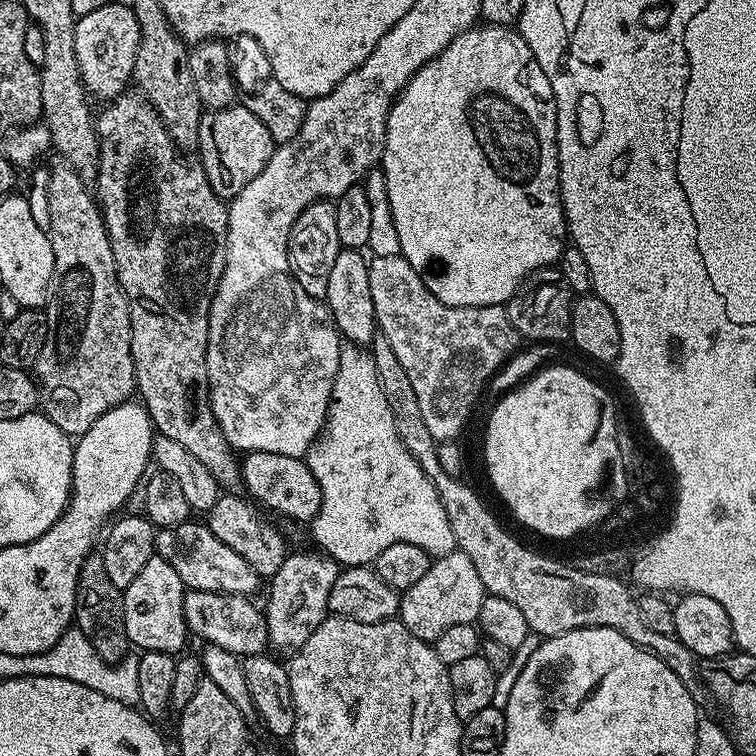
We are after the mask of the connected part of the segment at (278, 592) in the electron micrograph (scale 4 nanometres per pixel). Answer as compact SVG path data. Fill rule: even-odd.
M319 550L312 552L289 551L287 558L278 566L278 574L270 577L272 584L268 588L268 608L264 612L266 626L268 627L268 642L274 649L291 654L322 626L330 613L330 590L341 574L341 565L336 563L333 556L326 556Z

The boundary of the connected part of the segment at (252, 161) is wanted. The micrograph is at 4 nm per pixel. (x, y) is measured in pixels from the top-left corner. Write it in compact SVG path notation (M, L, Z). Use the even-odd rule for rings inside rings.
M247 106L205 111L200 118L198 148L201 148L198 160L204 165L206 178L214 192L222 198L237 196L254 178L258 178L274 151L270 130L254 118Z

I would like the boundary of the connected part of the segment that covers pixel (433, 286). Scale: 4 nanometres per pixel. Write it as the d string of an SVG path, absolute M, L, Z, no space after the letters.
M488 24L466 29L440 56L435 56L408 80L399 98L392 104L386 122L386 138L382 167L386 178L386 190L390 198L390 214L394 214L394 230L398 230L400 255L426 282L426 290L446 302L446 306L501 306L507 305L516 289L533 272L553 267L559 261L569 239L568 223L564 217L564 203L560 201L560 163L556 149L556 99L550 90L550 78L542 74L534 50L526 46L526 38L512 26Z

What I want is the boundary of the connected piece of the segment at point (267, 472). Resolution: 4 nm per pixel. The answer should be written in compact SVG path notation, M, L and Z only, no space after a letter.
M249 452L242 460L242 484L245 489L248 487L253 492L251 495L261 505L269 504L274 511L292 520L311 522L322 506L322 490L307 463L298 456Z

